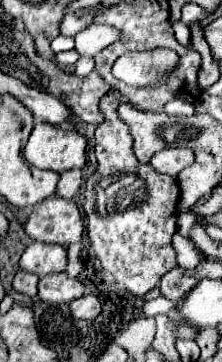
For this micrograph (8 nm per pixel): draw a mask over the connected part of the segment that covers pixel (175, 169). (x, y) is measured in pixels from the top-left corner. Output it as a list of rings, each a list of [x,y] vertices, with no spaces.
[[[167,148],[151,158],[151,166],[161,174],[169,174],[169,176],[177,178],[177,174],[183,168],[187,168],[195,162],[193,156],[195,156],[195,152],[187,150],[187,148]]]

